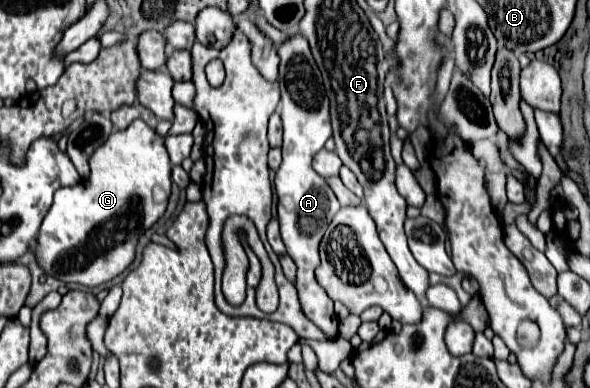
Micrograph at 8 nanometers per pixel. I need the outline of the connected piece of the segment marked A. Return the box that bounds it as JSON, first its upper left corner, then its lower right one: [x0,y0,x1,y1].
[275,35,339,335]

